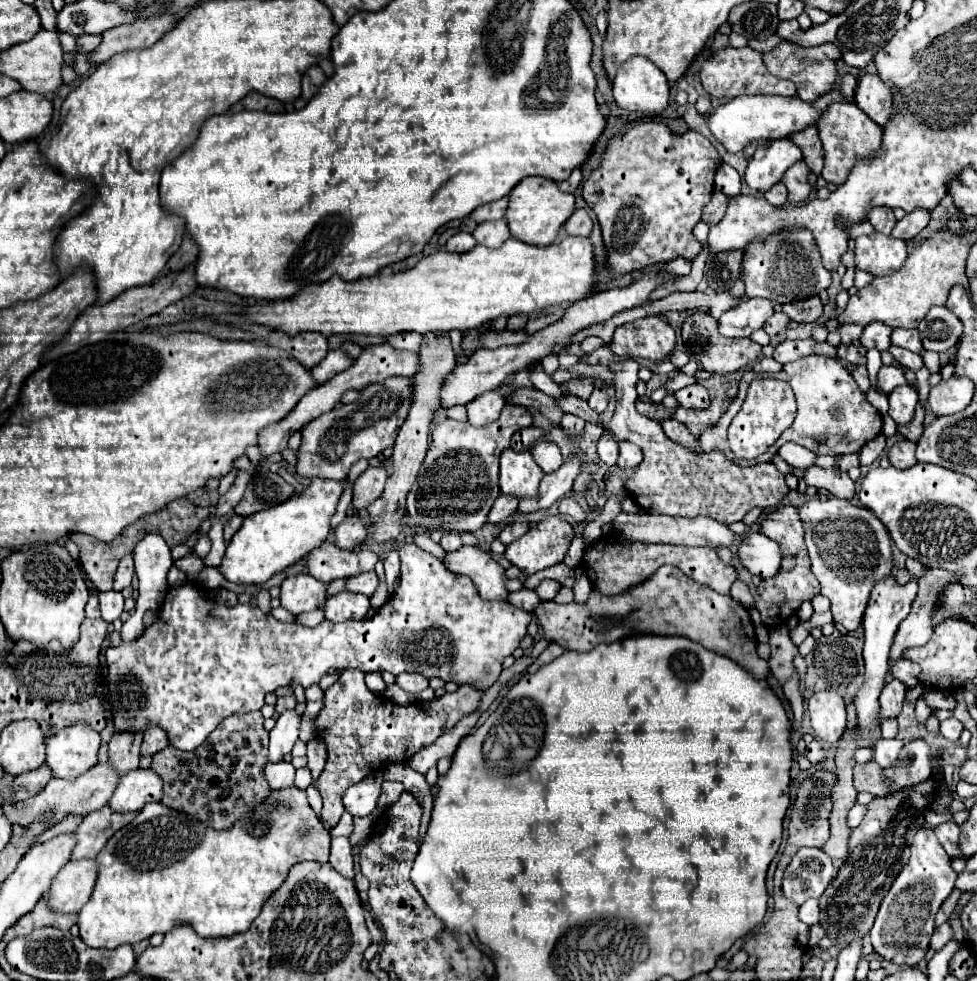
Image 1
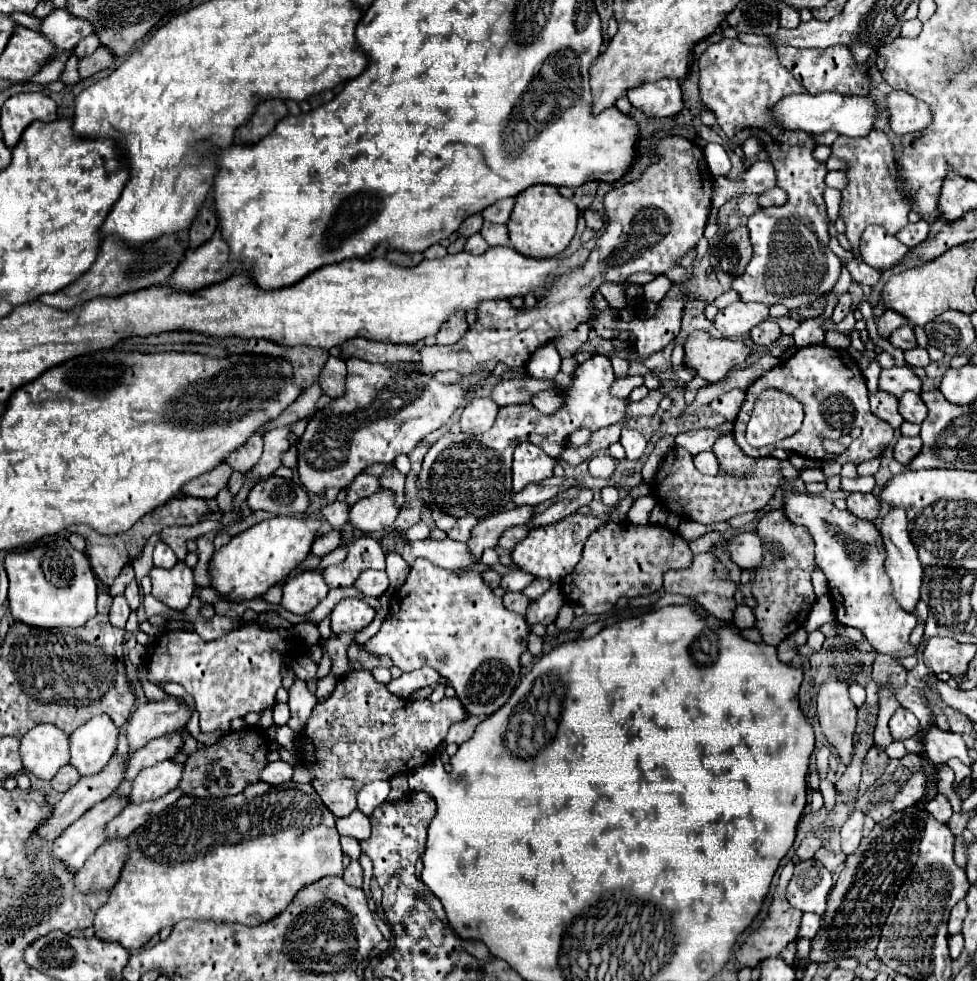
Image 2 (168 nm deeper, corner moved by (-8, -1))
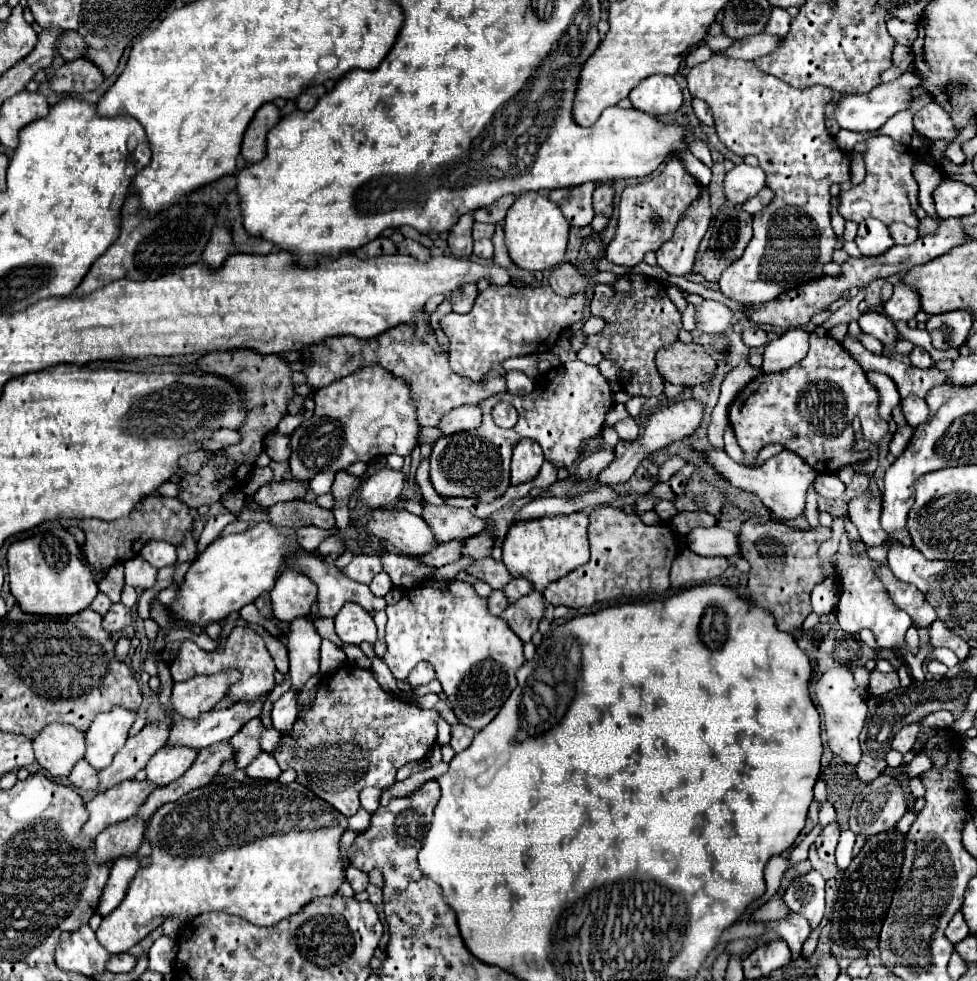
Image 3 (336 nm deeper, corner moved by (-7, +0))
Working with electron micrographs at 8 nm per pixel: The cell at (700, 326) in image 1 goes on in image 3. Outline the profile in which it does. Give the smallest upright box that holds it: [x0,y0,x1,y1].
[656,342,716,386]

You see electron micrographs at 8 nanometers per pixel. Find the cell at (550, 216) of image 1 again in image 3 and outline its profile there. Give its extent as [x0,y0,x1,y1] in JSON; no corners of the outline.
[504,192,568,270]

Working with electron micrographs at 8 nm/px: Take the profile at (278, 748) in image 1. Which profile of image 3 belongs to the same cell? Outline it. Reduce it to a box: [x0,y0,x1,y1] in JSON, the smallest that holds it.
[288,616,320,690]

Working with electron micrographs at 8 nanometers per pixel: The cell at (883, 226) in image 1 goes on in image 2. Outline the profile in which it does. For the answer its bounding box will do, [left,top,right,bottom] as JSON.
[831,129,909,259]

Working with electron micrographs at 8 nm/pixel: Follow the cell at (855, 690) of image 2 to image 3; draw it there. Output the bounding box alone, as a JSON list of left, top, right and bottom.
[853,666,870,698]

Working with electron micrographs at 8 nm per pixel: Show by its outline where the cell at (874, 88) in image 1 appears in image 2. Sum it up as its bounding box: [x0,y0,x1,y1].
[885,91,929,135]

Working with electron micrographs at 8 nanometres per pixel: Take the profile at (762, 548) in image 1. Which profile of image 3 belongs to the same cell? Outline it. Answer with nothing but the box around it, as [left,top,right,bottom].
[686,526,738,556]

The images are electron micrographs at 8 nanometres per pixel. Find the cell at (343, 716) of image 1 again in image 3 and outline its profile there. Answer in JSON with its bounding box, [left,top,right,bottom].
[274,664,436,816]

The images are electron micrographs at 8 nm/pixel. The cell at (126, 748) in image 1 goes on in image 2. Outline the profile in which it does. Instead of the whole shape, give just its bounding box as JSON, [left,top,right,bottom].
[125,697,191,751]

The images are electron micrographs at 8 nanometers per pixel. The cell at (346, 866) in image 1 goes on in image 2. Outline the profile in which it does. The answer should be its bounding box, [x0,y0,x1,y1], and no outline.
[343,859,363,887]

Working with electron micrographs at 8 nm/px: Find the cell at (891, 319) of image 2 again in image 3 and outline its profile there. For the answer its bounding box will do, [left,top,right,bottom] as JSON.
[884,282,920,322]

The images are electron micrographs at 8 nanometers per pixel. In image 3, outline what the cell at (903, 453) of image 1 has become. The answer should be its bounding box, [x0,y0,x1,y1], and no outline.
[890,426,914,456]

